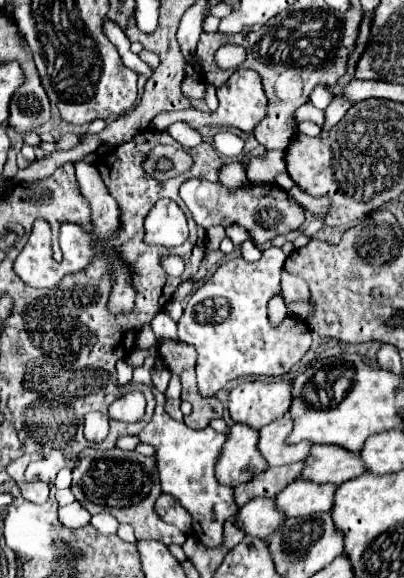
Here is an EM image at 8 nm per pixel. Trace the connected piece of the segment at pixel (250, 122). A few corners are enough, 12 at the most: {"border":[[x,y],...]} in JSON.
{"border":[[237,68],[217,90],[219,108],[161,112],[151,128],[229,126],[253,134],[267,116],[255,70]]}

